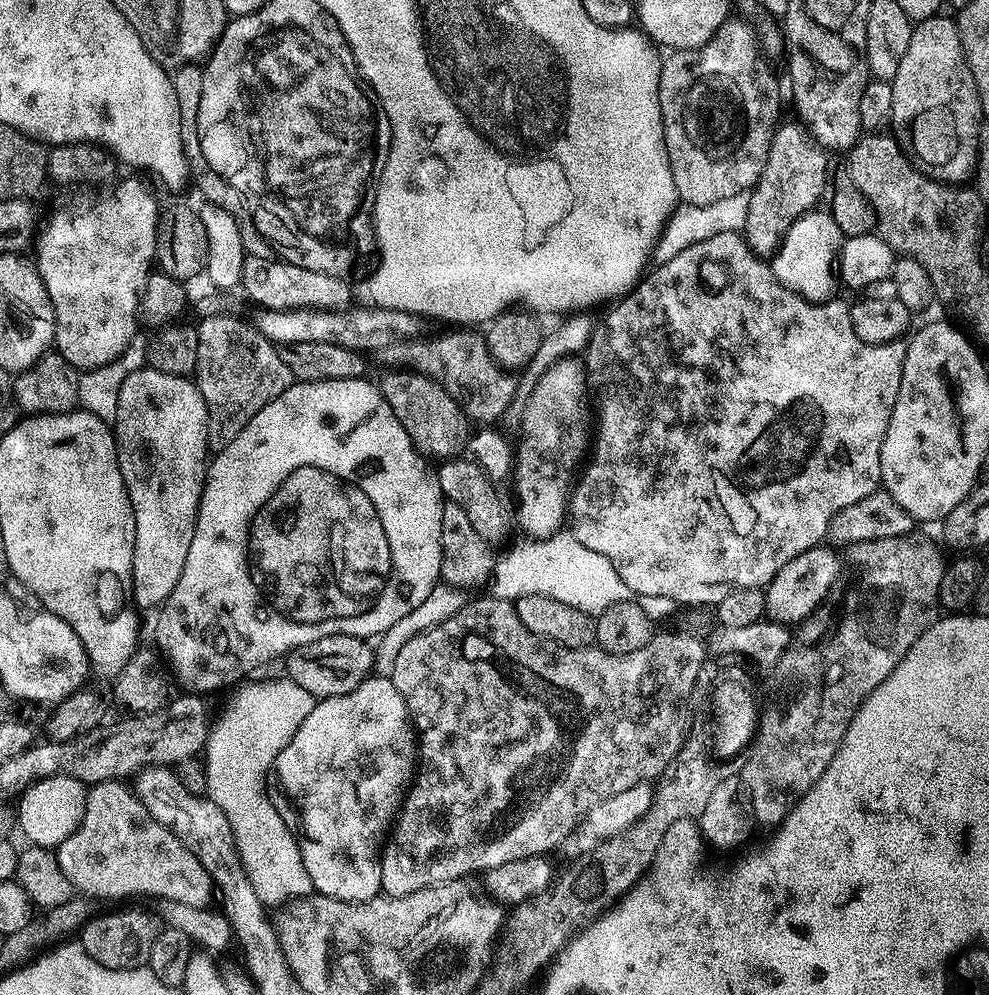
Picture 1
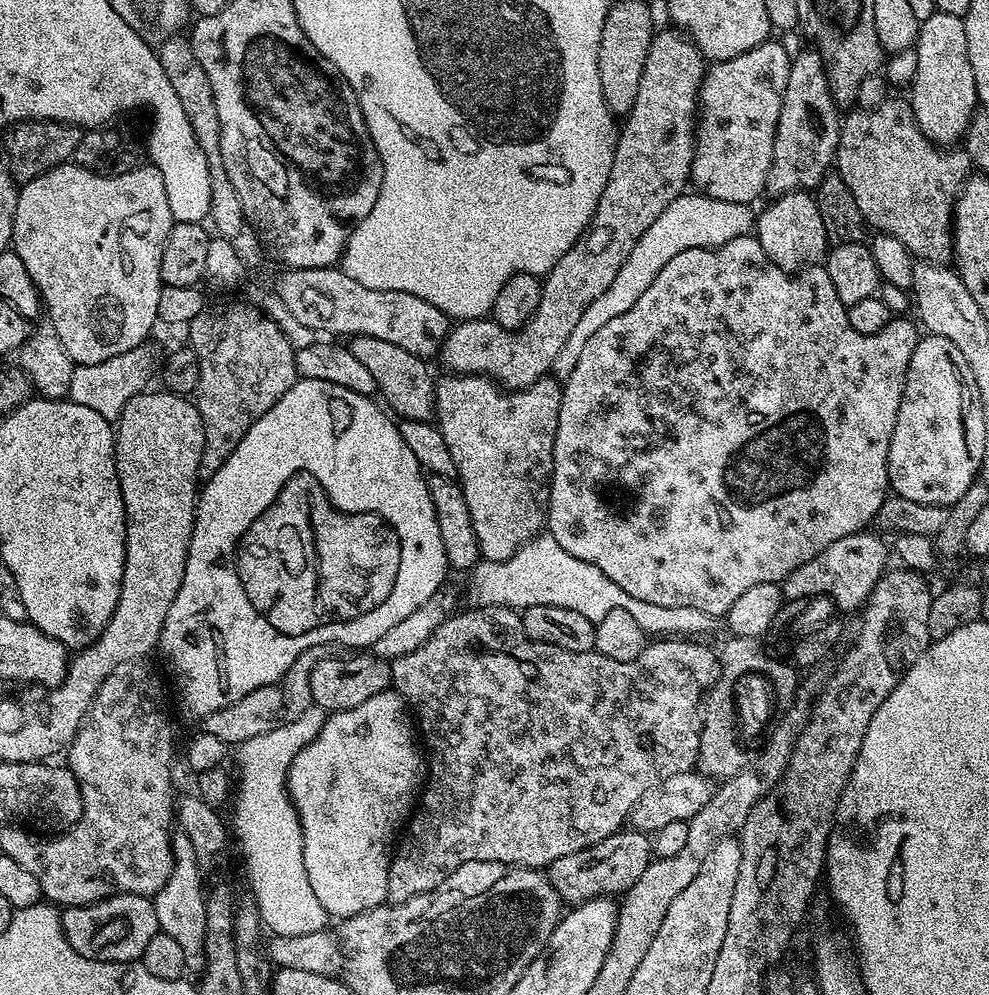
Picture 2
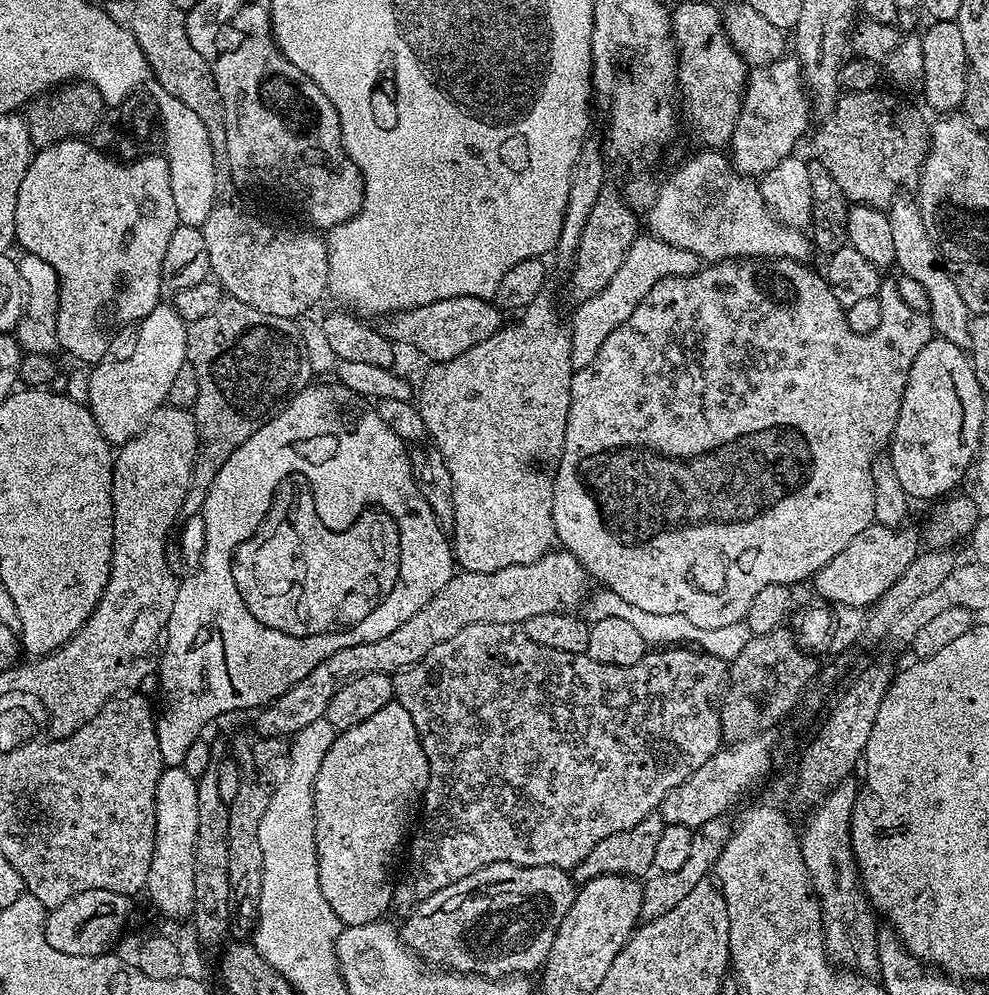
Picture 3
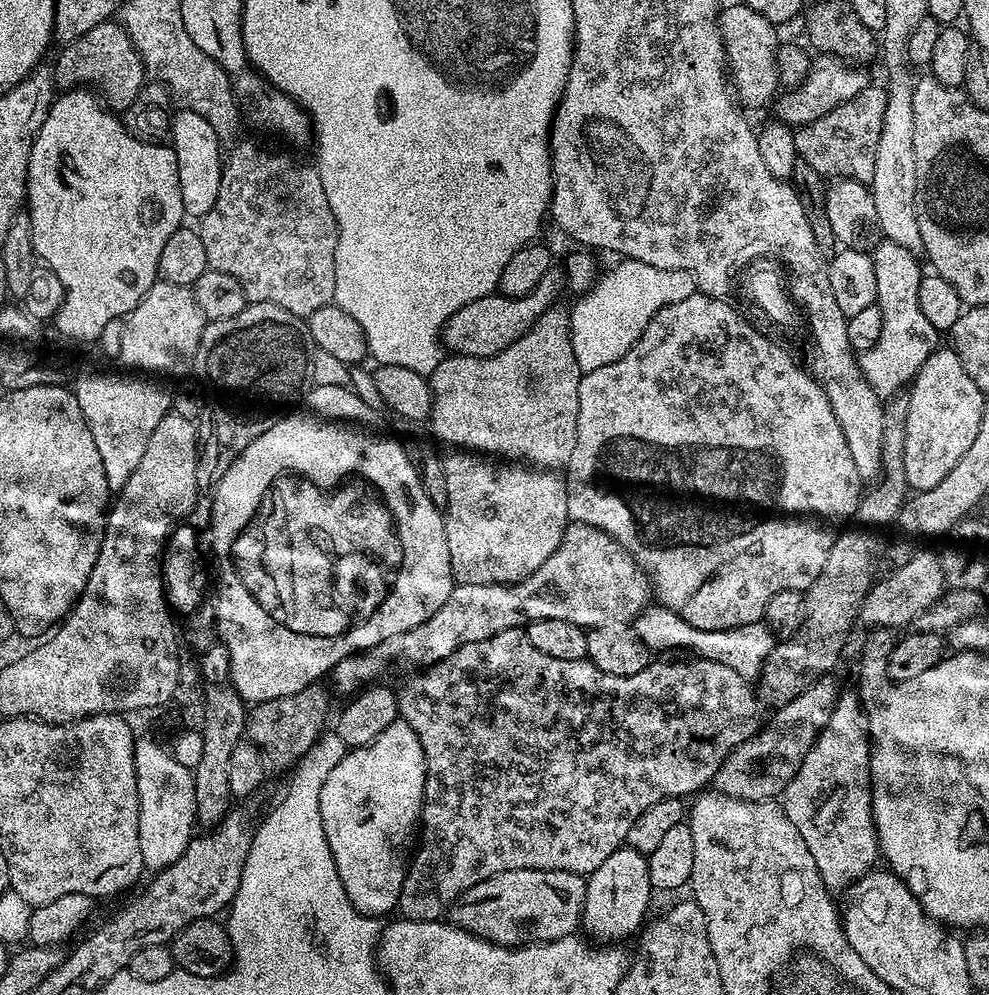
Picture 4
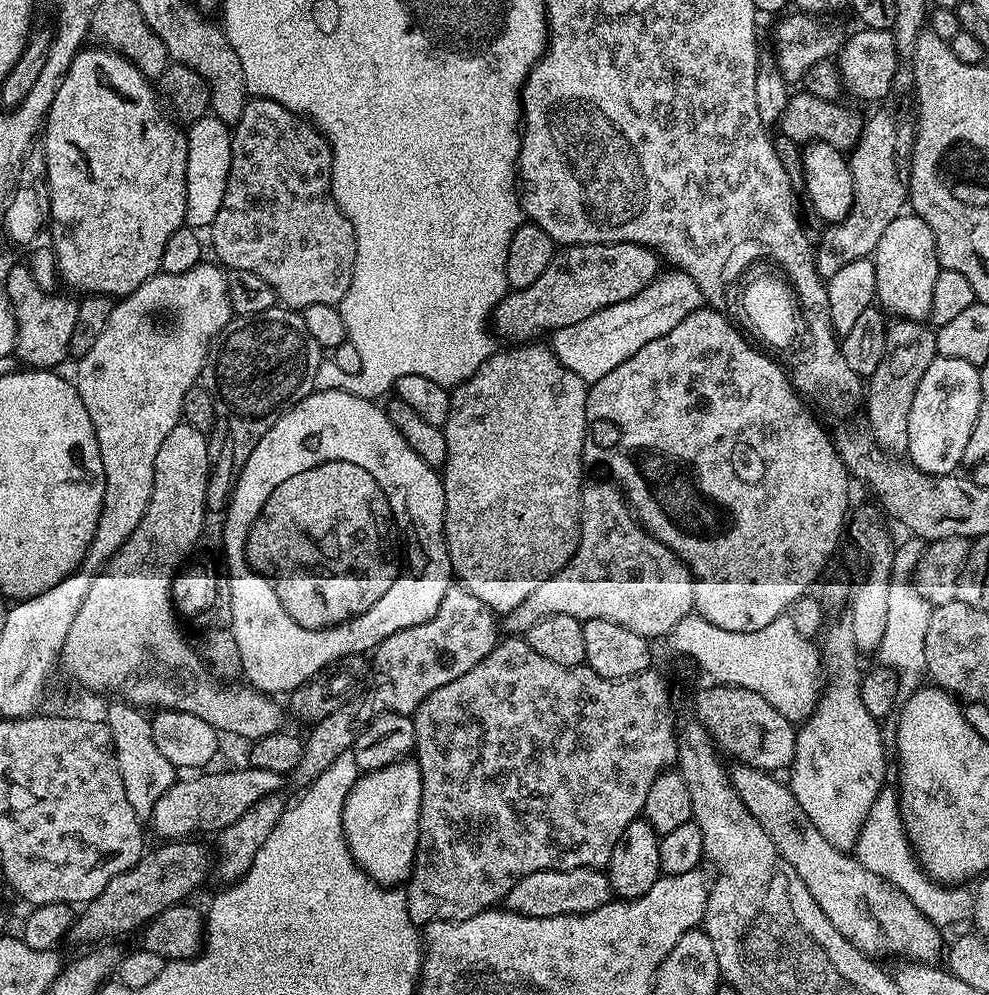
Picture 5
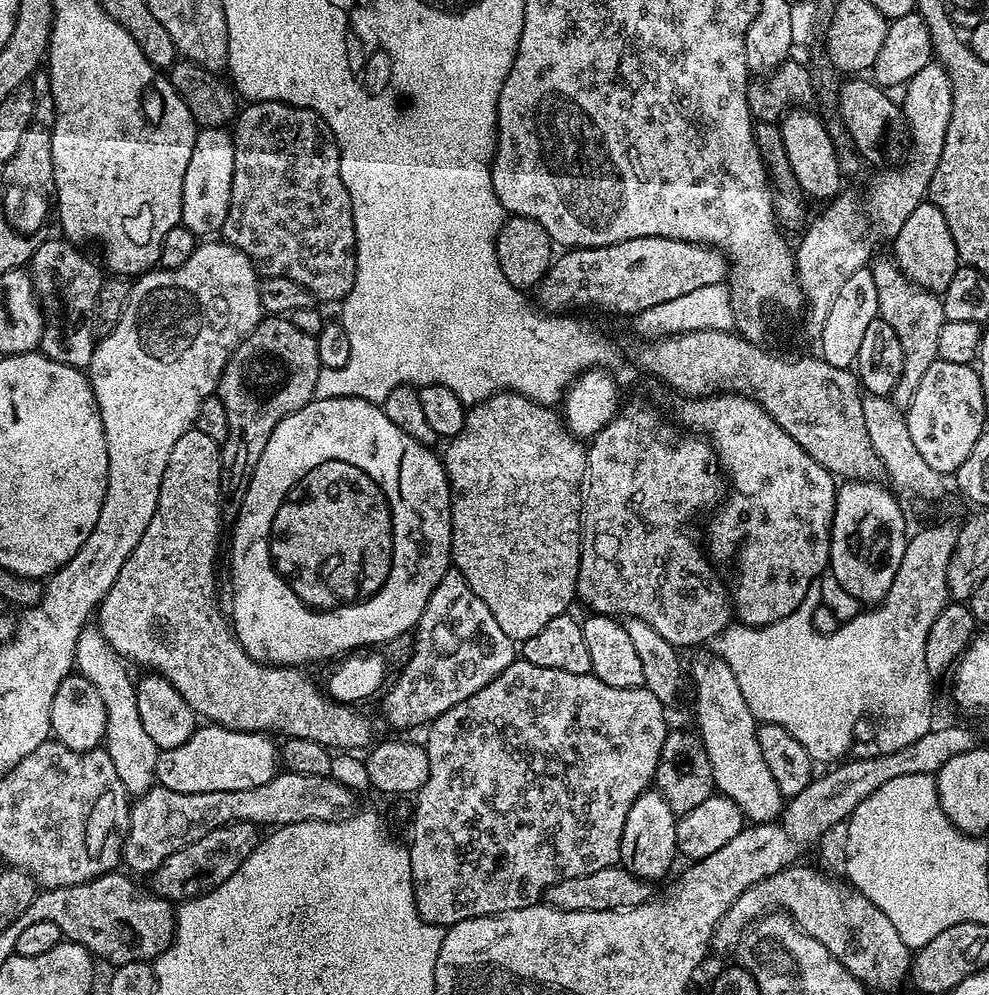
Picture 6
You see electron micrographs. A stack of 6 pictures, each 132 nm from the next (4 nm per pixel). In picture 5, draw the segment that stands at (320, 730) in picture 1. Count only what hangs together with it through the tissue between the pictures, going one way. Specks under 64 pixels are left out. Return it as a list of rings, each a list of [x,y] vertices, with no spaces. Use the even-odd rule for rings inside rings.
[[[405,758],[356,779],[342,810],[342,830],[357,866],[374,882],[400,886],[412,874],[420,833],[422,774],[415,759]]]

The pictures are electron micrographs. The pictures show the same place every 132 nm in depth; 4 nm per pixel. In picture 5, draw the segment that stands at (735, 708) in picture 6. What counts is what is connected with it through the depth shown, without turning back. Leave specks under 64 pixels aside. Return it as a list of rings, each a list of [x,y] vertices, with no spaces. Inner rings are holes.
[[[737,763],[735,767],[736,769],[731,769],[730,772],[732,789],[738,794],[738,798],[746,806],[746,810],[750,810],[750,814],[754,814],[754,818],[758,818],[762,830],[766,830],[766,834],[770,834],[770,842],[774,842],[774,846],[778,846],[778,854],[782,854],[782,858],[786,858],[786,862],[790,862],[790,866],[794,866],[794,870],[798,870],[798,878],[802,878],[802,882],[806,882],[806,890],[810,890],[810,898],[814,898],[814,902],[818,902],[818,910],[822,910],[822,914],[826,914],[826,918],[830,918],[834,930],[838,930],[838,934],[842,934],[842,938],[846,938],[865,956],[873,958],[904,956],[900,958],[908,962],[931,965],[935,965],[939,961],[936,960],[939,956],[941,959],[946,948],[946,940],[940,937],[941,929],[930,922],[930,918],[926,918],[926,914],[922,914],[922,910],[918,910],[918,906],[914,906],[914,902],[910,902],[910,898],[906,898],[906,894],[902,894],[902,890],[898,890],[890,882],[878,878],[878,874],[870,874],[870,870],[866,870],[866,866],[862,866],[856,861],[855,855],[849,854],[843,848],[830,846],[830,842],[826,842],[826,838],[822,838],[822,834],[818,834],[818,826],[814,826],[814,822],[810,822],[810,818],[806,818],[806,810],[802,810],[802,806],[798,806],[798,798],[794,798],[791,787],[785,781],[783,784],[782,781],[776,780],[780,778],[773,773],[763,772],[760,768],[751,768],[749,764]]]

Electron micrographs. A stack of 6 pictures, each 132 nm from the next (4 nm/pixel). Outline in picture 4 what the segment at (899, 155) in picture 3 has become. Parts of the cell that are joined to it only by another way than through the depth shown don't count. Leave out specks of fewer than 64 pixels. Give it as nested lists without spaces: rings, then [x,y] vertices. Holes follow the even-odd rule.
[[[870,86],[862,94],[854,94],[850,102],[834,106],[830,114],[822,114],[809,124],[795,129],[796,155],[825,178],[857,180],[871,185],[874,178],[874,158],[878,154],[878,138],[886,118],[887,91],[883,87]]]

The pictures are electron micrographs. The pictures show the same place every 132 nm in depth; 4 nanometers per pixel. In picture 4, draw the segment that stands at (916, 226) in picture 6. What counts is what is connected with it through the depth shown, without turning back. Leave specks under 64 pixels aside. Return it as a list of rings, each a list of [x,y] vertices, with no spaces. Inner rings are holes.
[[[881,239],[878,245],[878,290],[876,305],[882,310],[882,335],[870,350],[859,353],[860,369],[873,390],[882,398],[891,398],[907,389],[915,380],[920,367],[934,354],[941,343],[941,333],[930,326],[918,307],[918,282],[922,269],[917,253],[898,246],[898,242]]]

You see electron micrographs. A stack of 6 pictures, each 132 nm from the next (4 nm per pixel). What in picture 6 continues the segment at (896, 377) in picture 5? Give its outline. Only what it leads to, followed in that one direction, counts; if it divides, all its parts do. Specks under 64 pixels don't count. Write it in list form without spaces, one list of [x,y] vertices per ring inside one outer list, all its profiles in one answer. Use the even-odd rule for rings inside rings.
[[[879,256],[870,264],[874,286],[878,286],[879,319],[885,320],[894,329],[894,334],[898,334],[898,343],[902,346],[902,374],[890,399],[899,408],[906,410],[914,398],[914,390],[918,390],[918,382],[938,358],[938,333],[945,322],[944,302],[937,293],[919,288],[915,282],[906,279],[895,259],[888,257],[887,260]]]

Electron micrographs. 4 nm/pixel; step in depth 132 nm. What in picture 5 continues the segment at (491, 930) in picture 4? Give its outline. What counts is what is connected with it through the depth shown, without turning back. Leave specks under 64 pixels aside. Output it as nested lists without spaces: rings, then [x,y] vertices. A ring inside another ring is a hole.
[[[575,868],[574,870],[542,870],[526,874],[510,890],[506,901],[507,911],[534,918],[551,916],[581,916],[598,910],[613,899],[614,893],[608,881],[607,871],[598,868]]]

